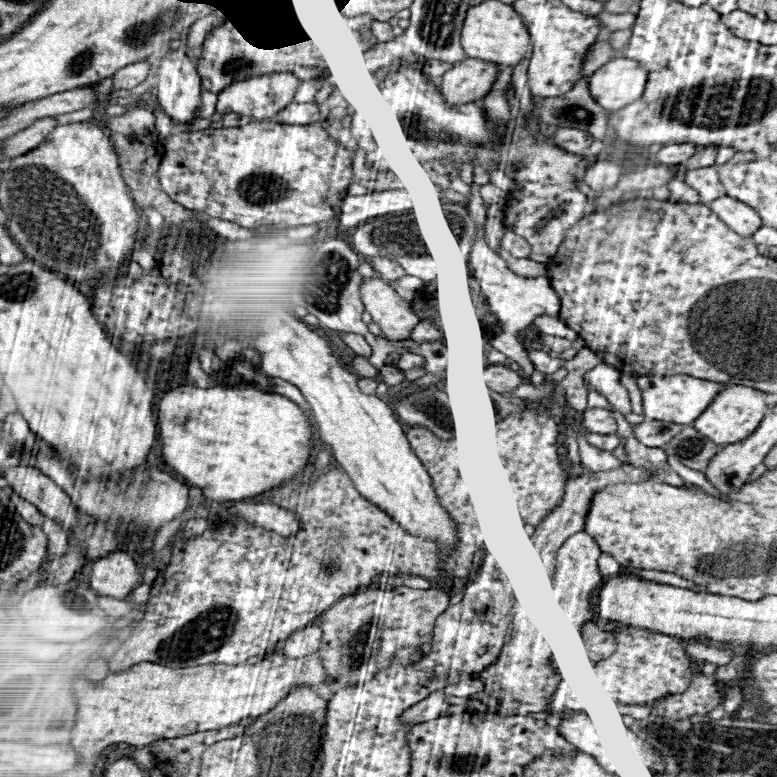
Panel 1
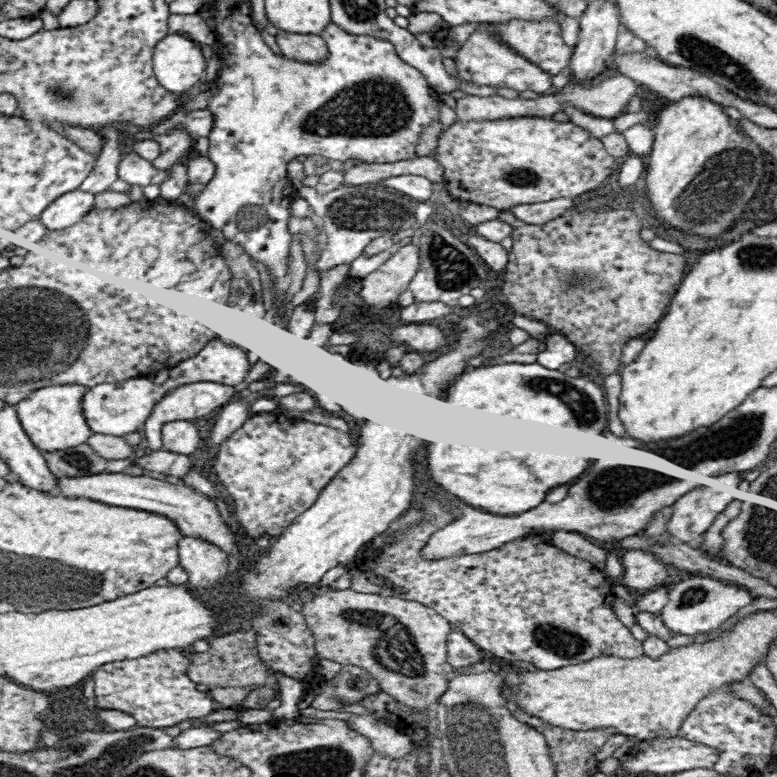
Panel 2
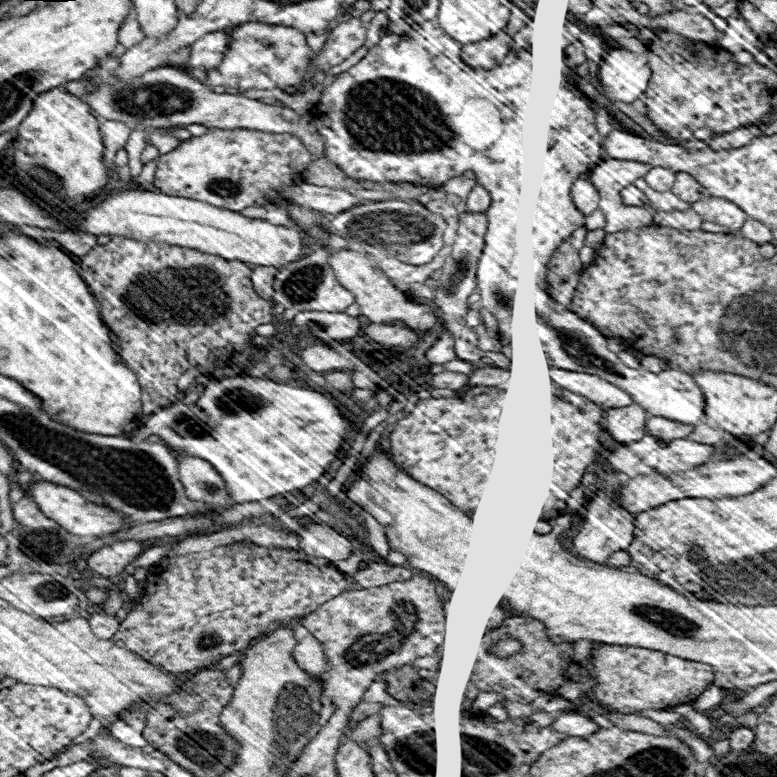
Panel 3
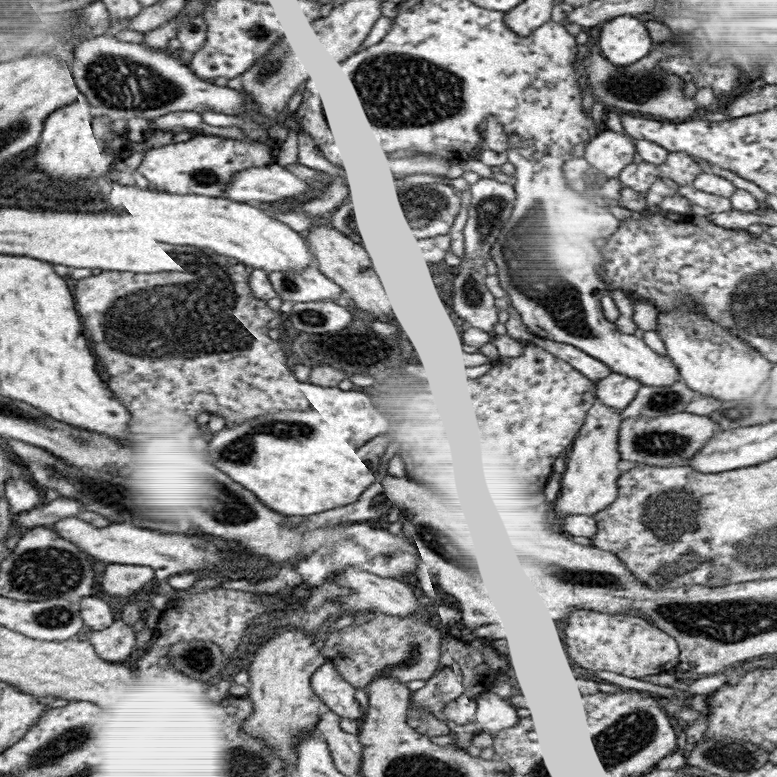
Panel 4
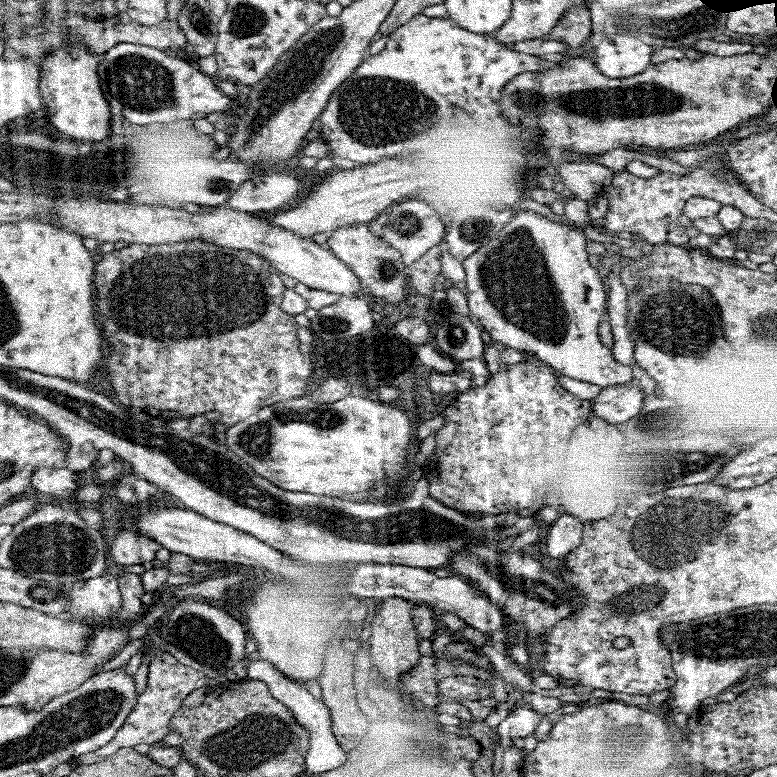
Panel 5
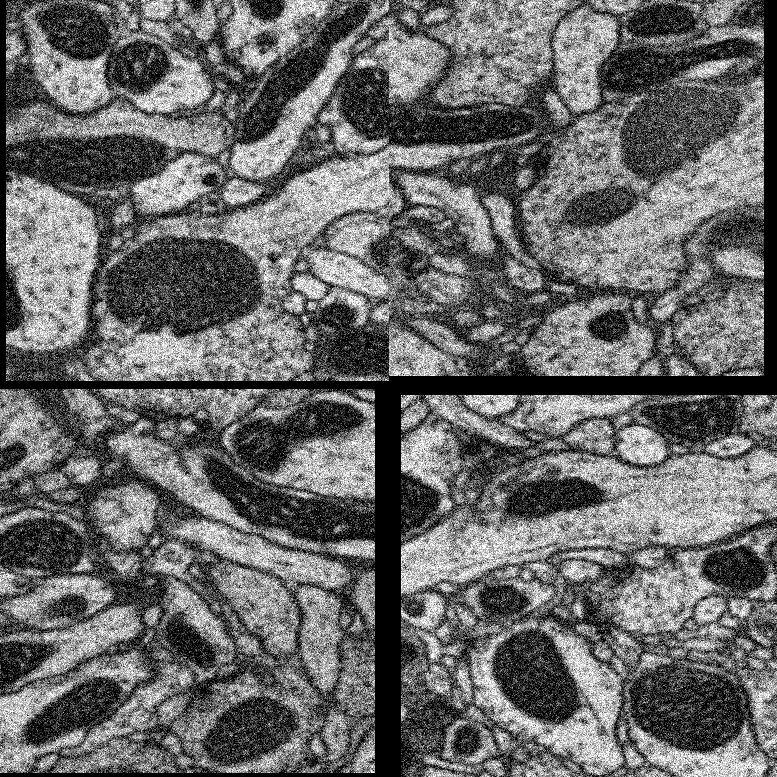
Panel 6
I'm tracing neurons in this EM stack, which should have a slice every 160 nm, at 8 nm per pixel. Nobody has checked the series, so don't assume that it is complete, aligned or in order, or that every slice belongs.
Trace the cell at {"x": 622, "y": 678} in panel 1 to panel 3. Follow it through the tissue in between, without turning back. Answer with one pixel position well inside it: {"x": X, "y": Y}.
{"x": 632, "y": 679}

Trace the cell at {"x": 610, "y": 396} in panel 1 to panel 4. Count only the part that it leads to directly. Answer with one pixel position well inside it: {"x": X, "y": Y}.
{"x": 594, "y": 370}

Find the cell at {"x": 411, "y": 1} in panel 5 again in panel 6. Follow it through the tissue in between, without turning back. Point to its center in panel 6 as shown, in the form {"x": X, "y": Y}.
{"x": 411, "y": 416}

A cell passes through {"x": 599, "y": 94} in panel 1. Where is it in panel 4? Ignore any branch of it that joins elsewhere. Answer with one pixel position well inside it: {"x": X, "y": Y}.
{"x": 623, "y": 40}

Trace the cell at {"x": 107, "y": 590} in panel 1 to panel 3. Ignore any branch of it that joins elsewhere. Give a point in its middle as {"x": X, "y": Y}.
{"x": 108, "y": 560}

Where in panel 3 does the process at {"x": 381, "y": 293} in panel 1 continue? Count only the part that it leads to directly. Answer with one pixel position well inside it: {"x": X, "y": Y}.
{"x": 380, "y": 302}

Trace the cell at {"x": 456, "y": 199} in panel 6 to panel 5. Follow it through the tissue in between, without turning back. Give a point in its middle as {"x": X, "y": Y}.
{"x": 451, "y": 594}

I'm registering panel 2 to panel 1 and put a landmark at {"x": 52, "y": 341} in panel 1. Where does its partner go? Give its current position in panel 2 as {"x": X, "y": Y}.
{"x": 718, "y": 328}

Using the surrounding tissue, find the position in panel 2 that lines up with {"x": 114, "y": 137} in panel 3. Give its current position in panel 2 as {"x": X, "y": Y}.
{"x": 647, "y": 128}

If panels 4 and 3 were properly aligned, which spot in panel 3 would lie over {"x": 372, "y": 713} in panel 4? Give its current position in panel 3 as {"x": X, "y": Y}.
{"x": 372, "y": 687}

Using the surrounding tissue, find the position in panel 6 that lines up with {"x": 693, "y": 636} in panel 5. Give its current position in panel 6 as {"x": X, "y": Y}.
{"x": 680, "y": 234}

